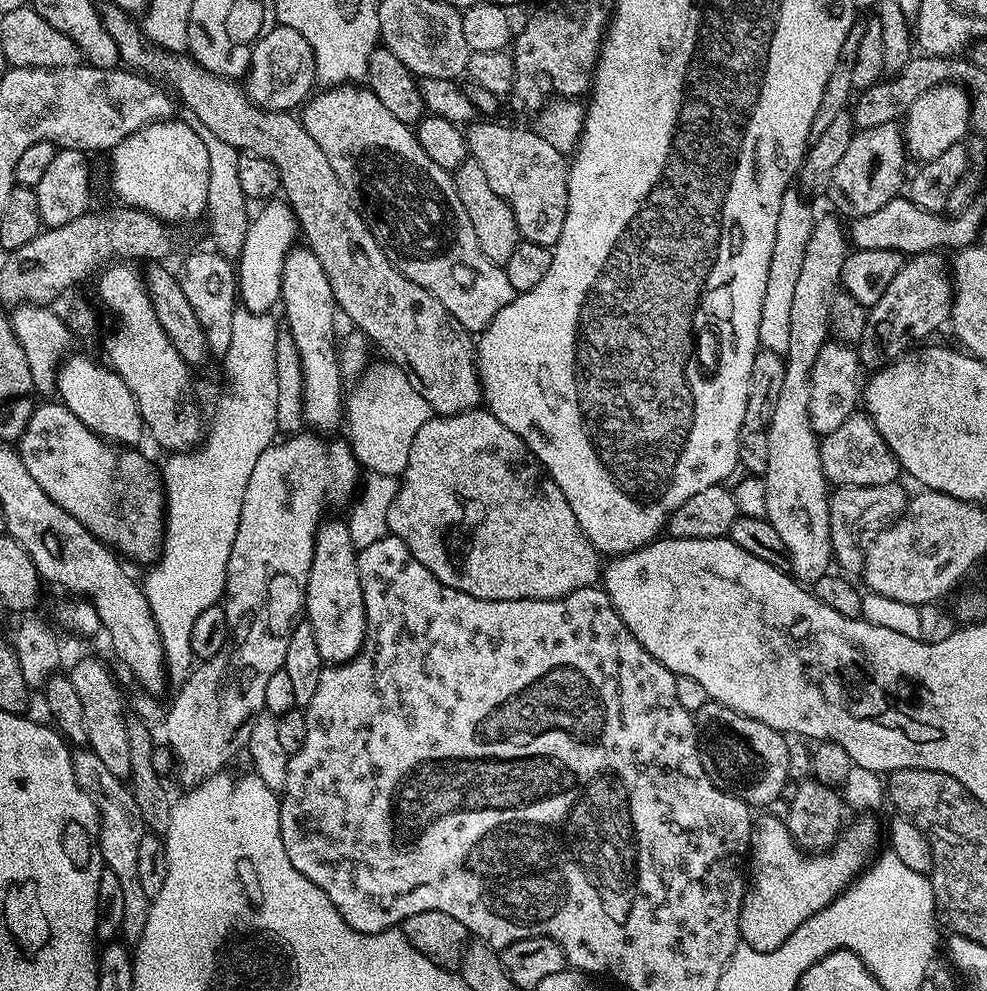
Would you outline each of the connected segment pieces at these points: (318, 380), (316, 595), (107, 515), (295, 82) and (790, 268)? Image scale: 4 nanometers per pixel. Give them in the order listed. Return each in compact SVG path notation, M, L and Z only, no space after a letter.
M307 246L293 247L288 253L284 269L282 270L282 286L280 287L279 303L284 304L284 316L288 319L286 330L293 336L294 346L297 347L300 359L300 371L304 378L304 410L303 423L312 430L332 428L342 420L342 396L340 400L340 380L342 369L338 355L338 336L336 340L336 316L338 309L336 299L330 290L330 278L326 278L326 270L322 270L322 262L314 258L314 254Z
M325 519L316 531L314 542L314 554L312 565L308 571L308 585L304 587L304 612L306 622L314 630L314 639L318 645L318 654L324 660L325 665L345 664L347 660L353 660L362 651L364 635L368 632L368 619L366 618L366 606L362 594L362 582L358 574L357 548L350 538L350 530L343 519Z
M37 403L34 414L30 414L30 422L26 422L26 430L18 441L18 451L26 470L30 470L38 486L42 486L42 490L46 490L66 514L74 514L74 518L78 518L78 522L82 522L82 526L86 526L101 544L115 550L125 561L133 560L143 566L155 564L164 549L166 527L166 489L161 469L136 452L140 450L99 436L64 403L55 403Z
M277 23L270 34L263 36L254 46L254 54L243 77L242 87L248 93L249 100L260 108L292 112L309 99L313 91L312 84L316 83L316 63L310 42L306 42L306 38L298 34L298 30L290 30L290 26Z
M785 190L782 210L778 210L778 230L774 230L774 254L770 254L770 278L766 278L766 298L762 298L762 314L758 322L760 348L765 352L787 353L790 346L790 305L794 299L794 285L802 271L802 258L806 255L806 242L814 230L817 217L799 191Z

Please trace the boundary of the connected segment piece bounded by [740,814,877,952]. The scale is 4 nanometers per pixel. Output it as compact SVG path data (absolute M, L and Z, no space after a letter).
M767 814L755 817L750 845L750 883L747 885L744 905L740 911L740 938L743 943L759 952L769 952L782 946L782 942L786 942L786 938L790 938L790 934L794 934L794 930L798 930L798 926L806 922L806 918L830 906L830 902L836 901L844 891L852 887L852 881L868 867L870 857L877 851L876 824L868 817L871 815L861 816L864 816L861 820L854 821L852 825L849 823L841 831L827 854L805 854L792 841L785 821Z

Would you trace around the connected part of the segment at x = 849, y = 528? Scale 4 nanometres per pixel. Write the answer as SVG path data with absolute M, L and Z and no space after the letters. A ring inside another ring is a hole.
M899 483L887 484L886 486L854 486L853 488L840 486L831 493L828 501L830 538L832 539L832 554L838 568L840 564L839 571L841 573L863 573L864 557L862 555L862 540L860 544L860 535L862 535L863 532L868 532L867 534L875 534L879 532L881 528L888 527L892 521L898 519L898 517L903 514L904 509L908 506L910 496L909 493L904 493L900 487L901 485Z

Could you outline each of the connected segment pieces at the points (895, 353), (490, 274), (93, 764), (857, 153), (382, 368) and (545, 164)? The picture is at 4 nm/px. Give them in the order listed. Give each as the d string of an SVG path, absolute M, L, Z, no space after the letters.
M939 251L907 257L882 298L868 308L866 330L858 345L861 365L879 370L885 364L905 355L917 342L924 342L940 327L947 325L952 310L952 282L946 260Z
M355 83L328 86L317 91L303 105L298 119L304 124L306 134L318 142L318 150L326 154L326 158L338 174L338 182L352 199L352 205L366 222L370 234L382 246L386 258L410 282L418 282L422 290L430 290L458 322L470 334L479 334L490 326L490 322L510 301L518 295L514 286L510 286L510 278L506 278L501 265L490 262L486 254L482 254L482 246L478 246L478 234L474 234L474 226L470 226L470 217L458 202L458 190L454 190L452 173L442 170L422 150L415 131L409 125L398 122L378 98L366 86Z
M77 747L72 754L72 765L78 786L82 786L100 815L100 853L104 867L117 876L122 885L121 937L127 945L135 946L145 932L146 918L152 909L152 900L146 890L142 890L142 878L138 878L138 854L146 835L144 819L138 810L138 802L134 802L131 787L121 777L110 774L102 758L98 758L98 754L94 754L91 748Z
M896 122L855 131L845 155L834 170L826 193L837 209L834 210L841 217L848 216L847 219L853 220L872 214L884 206L901 193L904 184L904 160L906 161L906 151L903 131Z
M369 363L363 375L353 383L357 384L352 388L352 397L346 400L346 436L361 469L399 478L406 470L414 434L422 430L434 413L426 398L422 398L422 394L410 386L410 378L406 378L397 364L383 363Z
M480 118L467 125L468 155L478 162L478 166L482 166L494 194L506 201L514 212L514 222L518 222L521 240L552 248L562 234L562 222L566 222L569 161L565 153L554 150L554 146L550 146L550 142L546 142L546 138L542 138L531 127L511 128L508 124L496 122L492 118Z

